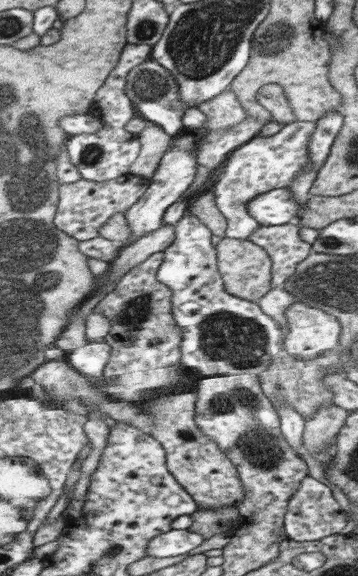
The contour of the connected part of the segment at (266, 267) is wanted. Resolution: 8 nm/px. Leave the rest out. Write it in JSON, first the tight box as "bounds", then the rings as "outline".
{"bounds":[217,236,271,302],"outline":[[[225,236],[221,242],[217,242],[217,268],[223,276],[223,286],[231,296],[257,302],[271,290],[271,260],[267,258],[267,252],[261,246],[249,240]]]}

